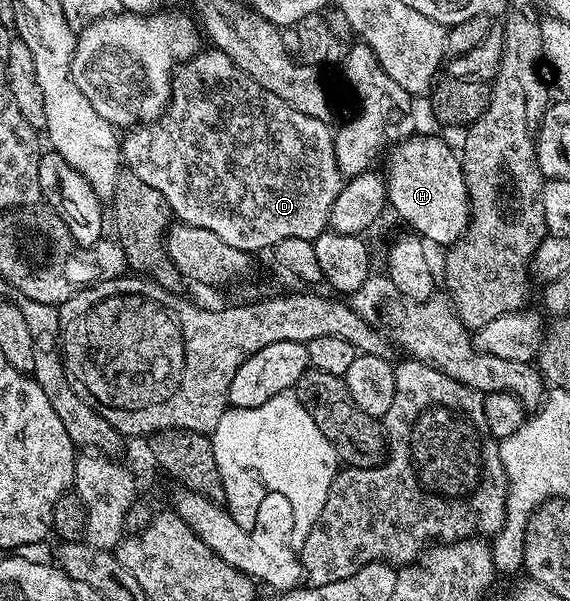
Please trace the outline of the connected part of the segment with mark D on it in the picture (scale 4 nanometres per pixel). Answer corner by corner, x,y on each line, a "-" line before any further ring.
201,50
189,60
184,60
176,67
171,77
171,99
167,102
158,118
150,122
144,122
134,130
128,131
121,140
121,160
124,165
146,182
153,186
153,190
161,190
165,202
169,202
171,211
176,221
189,226
201,226
205,230
213,230
221,242
233,246
237,250
248,254
256,254
262,248
274,249
277,242
285,238
305,238
314,242
321,233
328,231
330,211
333,210
337,196
345,183
345,177
339,171
337,158
335,157
335,140
328,121
318,120
295,110
288,102
277,98
264,87
259,86
251,77
247,77
230,61
225,53
216,50

